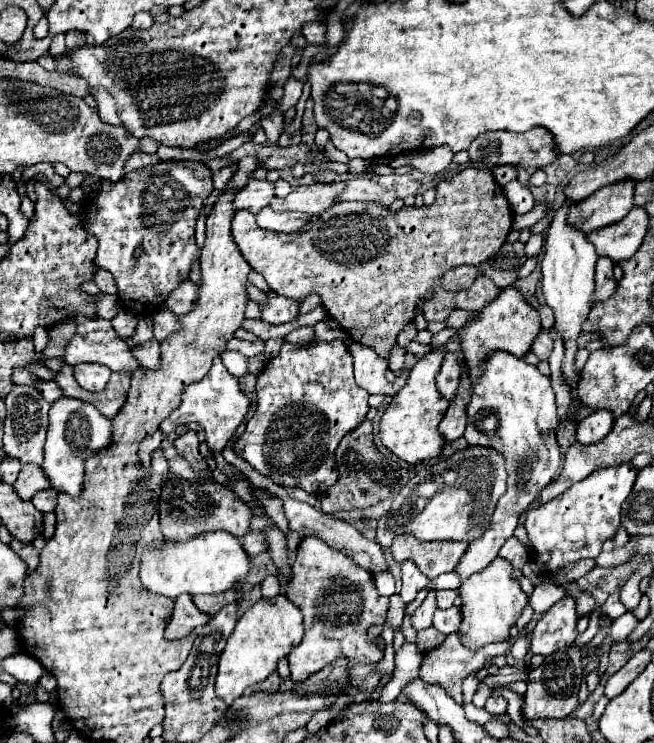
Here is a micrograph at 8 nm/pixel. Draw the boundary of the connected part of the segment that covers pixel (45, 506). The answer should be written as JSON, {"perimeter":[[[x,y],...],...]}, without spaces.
{"perimeter":[[[48,488],[48,490],[42,490],[42,492],[38,492],[34,498],[32,498],[32,504],[36,506],[36,510],[40,510],[42,514],[46,514],[46,512],[54,512],[54,508],[56,508],[56,490],[52,490],[52,488]]]}

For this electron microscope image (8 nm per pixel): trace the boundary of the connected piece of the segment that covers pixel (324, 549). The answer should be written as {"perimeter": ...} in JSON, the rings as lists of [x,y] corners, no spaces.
{"perimeter":[[[310,536],[298,546],[298,556],[292,564],[292,578],[286,584],[286,596],[304,614],[304,638],[288,654],[292,680],[304,682],[332,660],[346,656],[348,668],[352,668],[354,684],[362,684],[362,688],[366,684],[372,692],[378,684],[378,676],[368,670],[372,670],[384,652],[374,646],[374,640],[370,640],[366,632],[374,624],[384,624],[390,606],[388,598],[378,594],[372,574],[360,568],[344,552],[334,550],[324,540]]]}

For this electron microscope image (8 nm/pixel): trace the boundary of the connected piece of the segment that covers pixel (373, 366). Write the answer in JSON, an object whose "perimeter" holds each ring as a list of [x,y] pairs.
{"perimeter":[[[350,340],[350,346],[352,346],[352,358],[354,358],[354,378],[356,378],[356,384],[362,386],[364,390],[368,390],[370,394],[392,396],[398,388],[394,388],[386,380],[388,362],[384,358],[380,358],[368,346],[362,346],[362,344],[352,342],[352,340]]]}

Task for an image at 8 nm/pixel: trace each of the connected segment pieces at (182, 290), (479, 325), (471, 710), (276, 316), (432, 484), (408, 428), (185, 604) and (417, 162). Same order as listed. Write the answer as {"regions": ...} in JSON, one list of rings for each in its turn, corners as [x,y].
{"regions":[[[[184,280],[184,282],[180,282],[180,286],[176,290],[172,290],[172,294],[168,294],[166,306],[174,314],[186,314],[192,308],[196,298],[198,298],[196,284],[192,280]]],[[[510,286],[500,290],[500,294],[492,302],[488,302],[488,306],[478,310],[478,316],[460,328],[458,338],[464,360],[470,366],[470,374],[478,376],[486,354],[490,354],[492,350],[506,350],[522,358],[526,352],[530,352],[530,346],[538,332],[540,332],[538,312],[524,300],[524,296],[514,286]]],[[[472,703],[462,704],[462,706],[464,706],[464,710],[466,710],[466,716],[468,716],[470,720],[474,720],[474,722],[486,724],[488,720],[494,720],[494,714],[490,716],[484,708],[476,708]]],[[[266,292],[266,302],[258,304],[260,306],[260,320],[268,324],[284,324],[290,322],[298,316],[298,302],[292,298],[284,298],[276,292]]],[[[468,446],[450,458],[420,470],[394,498],[392,508],[378,520],[376,540],[390,546],[394,534],[414,534],[418,540],[434,542],[472,542],[484,534],[484,526],[492,520],[498,498],[506,490],[506,466],[500,452],[484,446]]],[[[430,350],[428,354],[424,354],[414,364],[406,384],[394,394],[392,402],[382,412],[380,422],[378,422],[382,444],[390,452],[394,452],[398,458],[402,458],[410,464],[418,464],[422,460],[436,458],[444,446],[444,438],[438,432],[438,422],[442,420],[442,416],[448,410],[448,402],[440,396],[440,392],[436,390],[436,384],[434,384],[434,378],[440,370],[442,360],[444,360],[444,352],[440,352],[440,350]]],[[[184,594],[180,598],[176,598],[176,606],[174,606],[174,614],[164,630],[164,638],[166,640],[178,640],[188,636],[194,628],[204,626],[210,620],[210,616],[206,616],[204,612],[200,612],[190,594]]],[[[438,146],[428,152],[418,152],[416,158],[412,160],[412,168],[426,174],[438,174],[446,170],[446,166],[452,162],[452,156],[454,152],[448,146]]]]}

